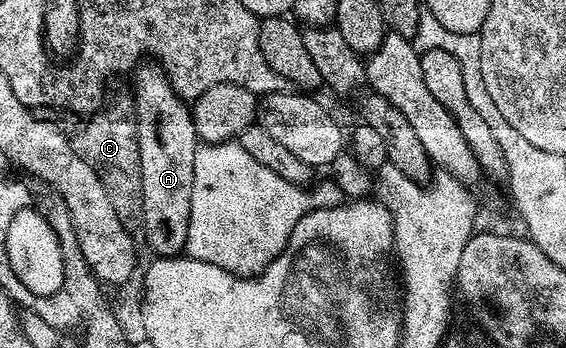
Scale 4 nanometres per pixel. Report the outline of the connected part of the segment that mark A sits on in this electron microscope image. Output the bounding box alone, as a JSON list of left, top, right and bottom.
[133,66,199,257]

